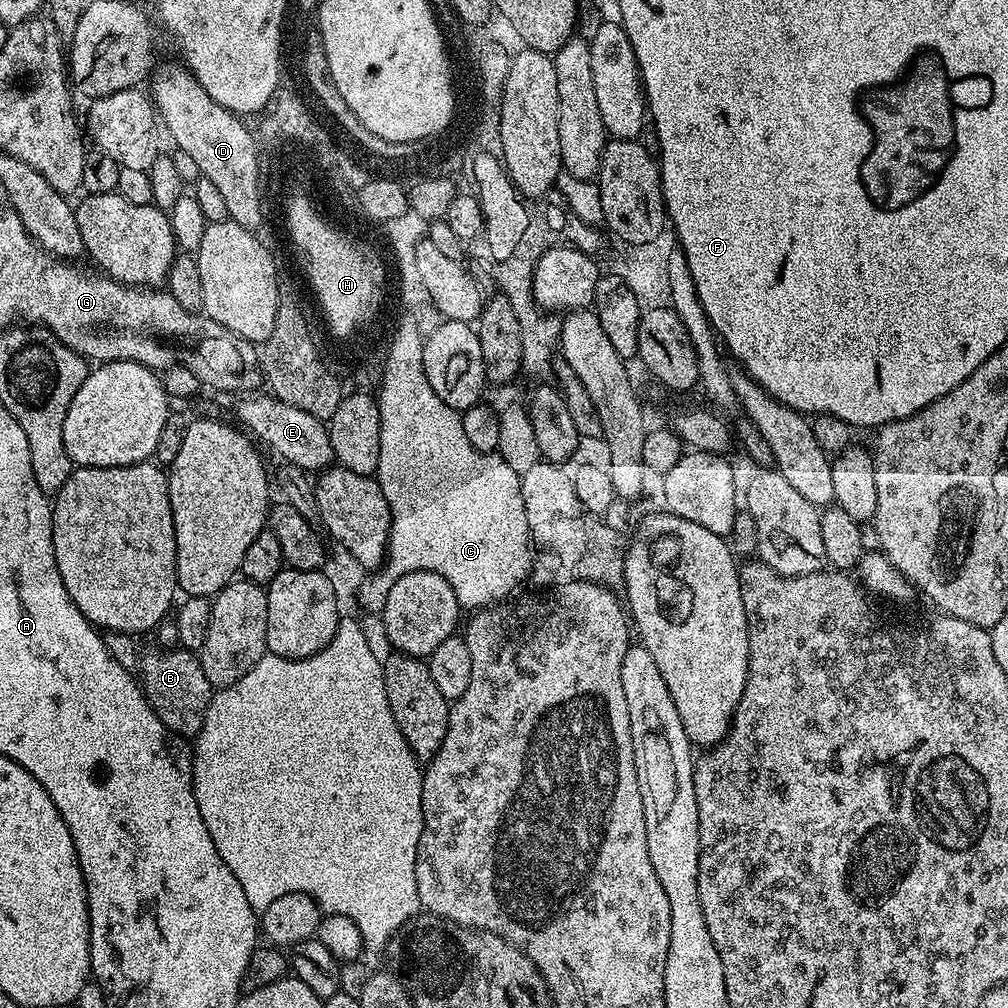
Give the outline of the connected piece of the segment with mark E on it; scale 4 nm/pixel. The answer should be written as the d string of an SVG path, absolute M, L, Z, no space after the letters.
M244 394L239 397L236 414L241 422L238 422L253 437L258 436L270 446L280 456L279 459L308 474L321 472L335 461L325 421L307 413L306 410L295 409L271 394L256 395L260 394Z

